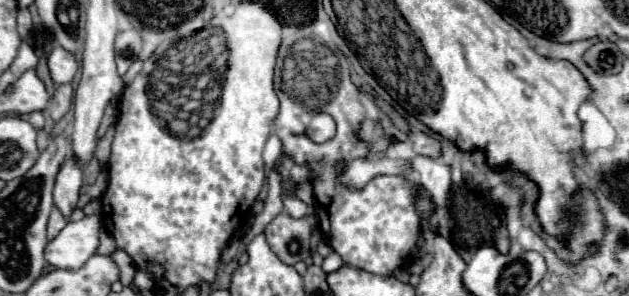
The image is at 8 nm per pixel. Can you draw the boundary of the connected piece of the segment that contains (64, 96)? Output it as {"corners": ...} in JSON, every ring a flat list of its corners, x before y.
{"corners":[[61,85,57,89,57,93,51,97,51,105,49,105,49,113,53,121,59,121,67,115,69,107,73,101,73,87,71,85]]}

